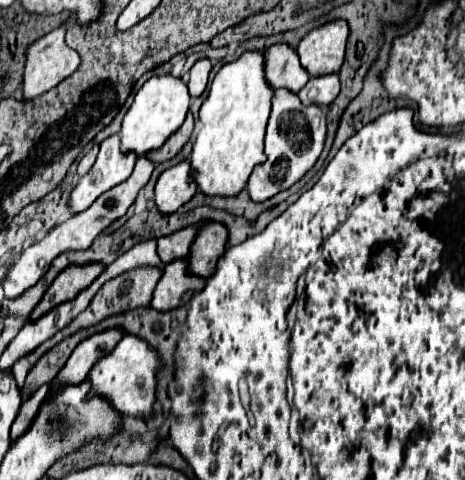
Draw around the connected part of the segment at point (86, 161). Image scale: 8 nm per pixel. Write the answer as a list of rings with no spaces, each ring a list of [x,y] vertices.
[[[95,144],[95,146],[79,160],[79,166],[77,166],[77,174],[79,174],[79,176],[85,176],[85,174],[89,172],[89,168],[93,166],[93,162],[95,162],[95,158],[97,158],[97,152],[99,152],[99,146]]]

